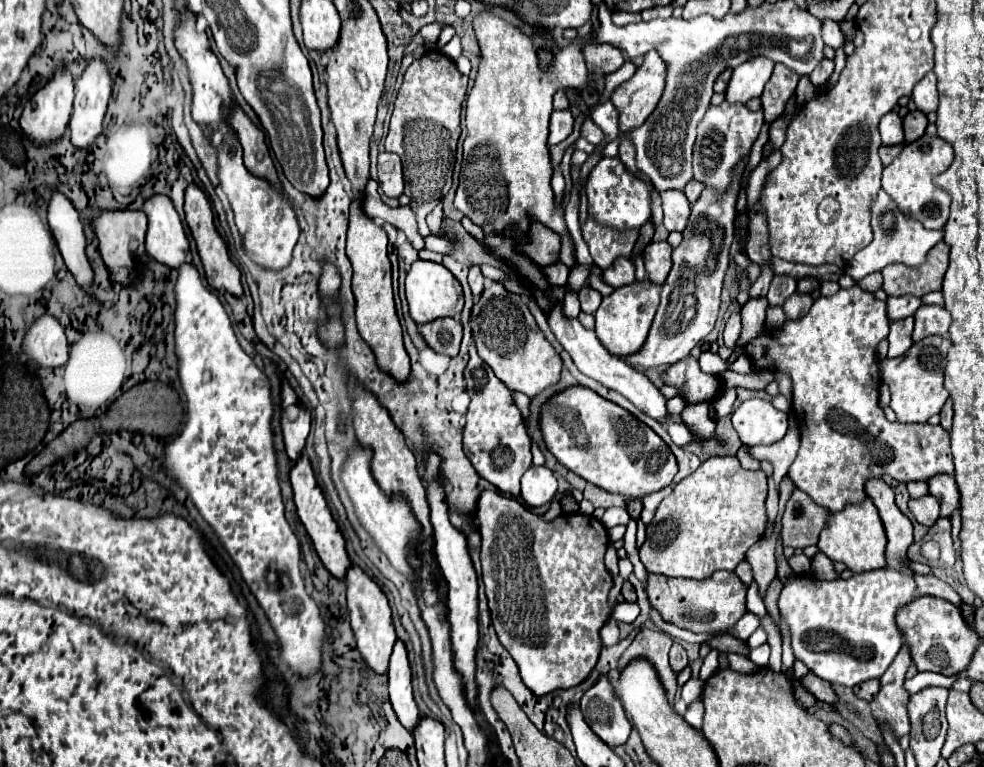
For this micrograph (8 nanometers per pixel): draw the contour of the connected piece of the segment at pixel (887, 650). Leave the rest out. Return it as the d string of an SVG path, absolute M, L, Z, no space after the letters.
M879 568L865 574L853 574L849 580L839 578L833 582L819 580L813 574L795 576L791 578L791 582L783 586L777 606L779 614L783 616L789 628L791 648L795 658L801 660L813 674L831 684L855 686L869 678L881 678L883 672L889 668L899 648L903 646L903 634L895 624L897 610L913 602L915 596L917 596L917 586L911 576L893 568Z

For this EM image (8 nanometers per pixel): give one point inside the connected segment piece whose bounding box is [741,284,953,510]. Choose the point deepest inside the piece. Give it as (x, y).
(829, 354)

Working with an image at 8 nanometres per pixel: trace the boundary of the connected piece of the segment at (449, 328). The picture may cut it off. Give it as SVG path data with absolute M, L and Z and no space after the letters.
M439 318L433 322L427 322L419 328L425 342L439 354L457 356L459 344L463 338L461 322L455 318Z

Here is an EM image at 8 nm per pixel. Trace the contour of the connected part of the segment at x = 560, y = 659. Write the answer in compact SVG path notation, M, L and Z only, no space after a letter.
M491 490L479 494L475 520L481 532L481 574L491 620L499 642L513 656L523 684L535 696L581 684L599 660L603 646L599 630L611 618L607 598L613 578L603 562L609 546L607 528L595 516L585 514L561 514L547 522L513 496Z

